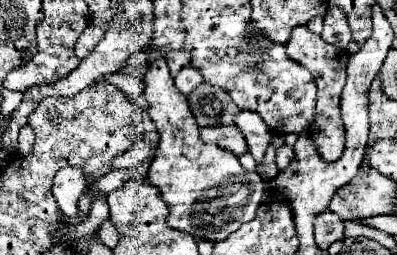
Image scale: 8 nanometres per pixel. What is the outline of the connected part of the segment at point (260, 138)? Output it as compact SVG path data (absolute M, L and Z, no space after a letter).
M241 111L237 115L237 125L243 131L243 135L247 137L251 155L255 157L257 163L261 163L274 132L267 127L265 121L261 121L261 115L253 113L253 111Z

